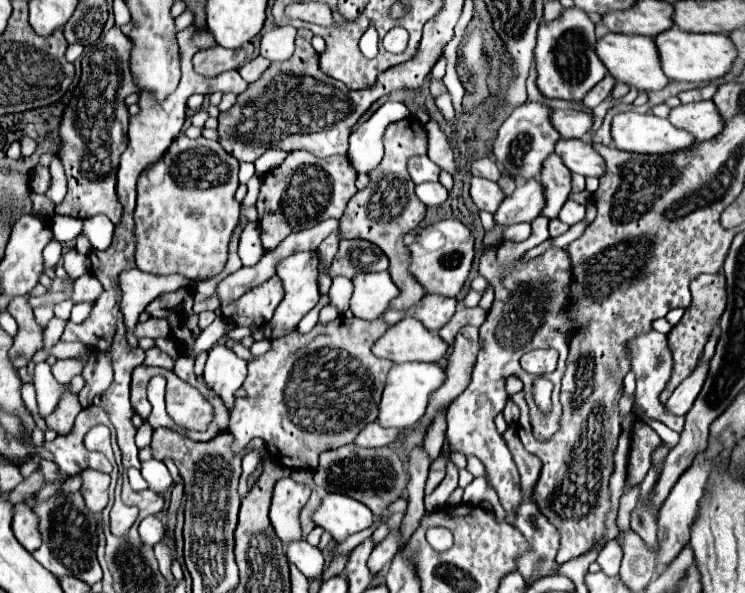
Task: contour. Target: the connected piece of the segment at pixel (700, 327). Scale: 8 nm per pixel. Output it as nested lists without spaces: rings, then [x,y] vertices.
[[[722,272],[716,276],[712,276],[712,274],[698,276],[690,284],[690,292],[692,292],[692,304],[686,308],[686,314],[682,316],[682,320],[668,334],[668,346],[670,346],[672,358],[674,358],[674,368],[672,368],[672,376],[666,384],[666,388],[660,394],[660,400],[668,400],[670,394],[674,392],[674,388],[694,372],[694,368],[702,356],[704,344],[708,342],[714,324],[718,322],[718,318],[722,316],[727,305],[726,279]]]

